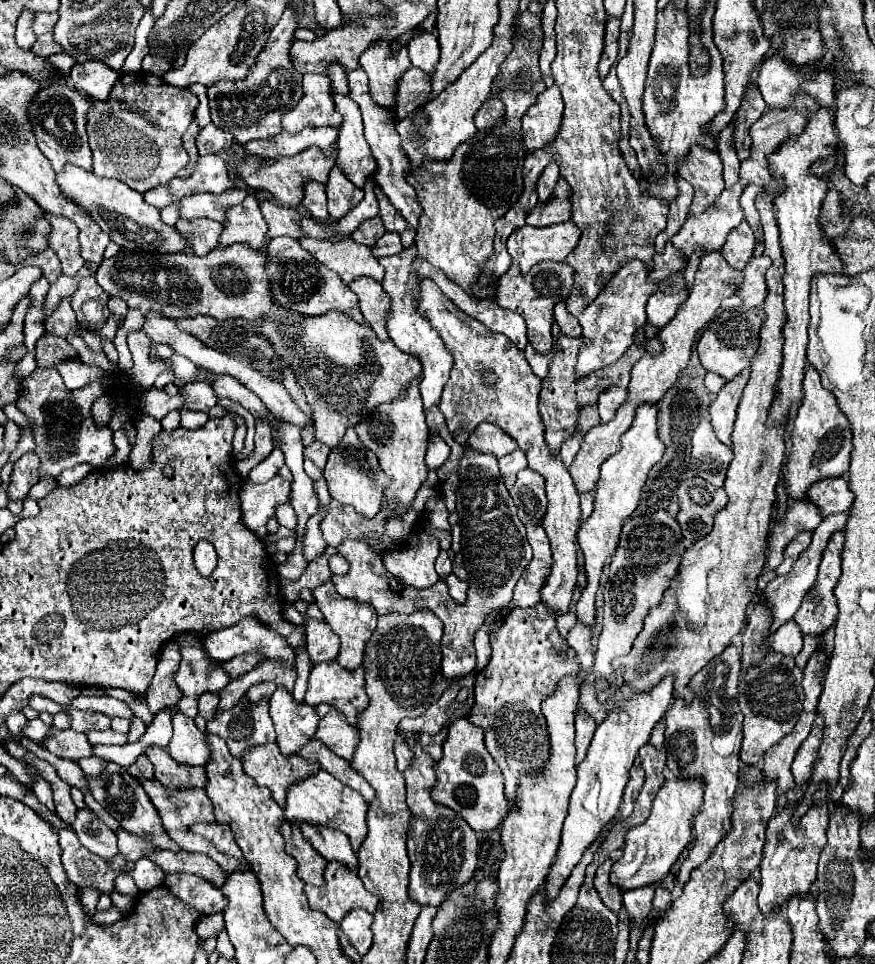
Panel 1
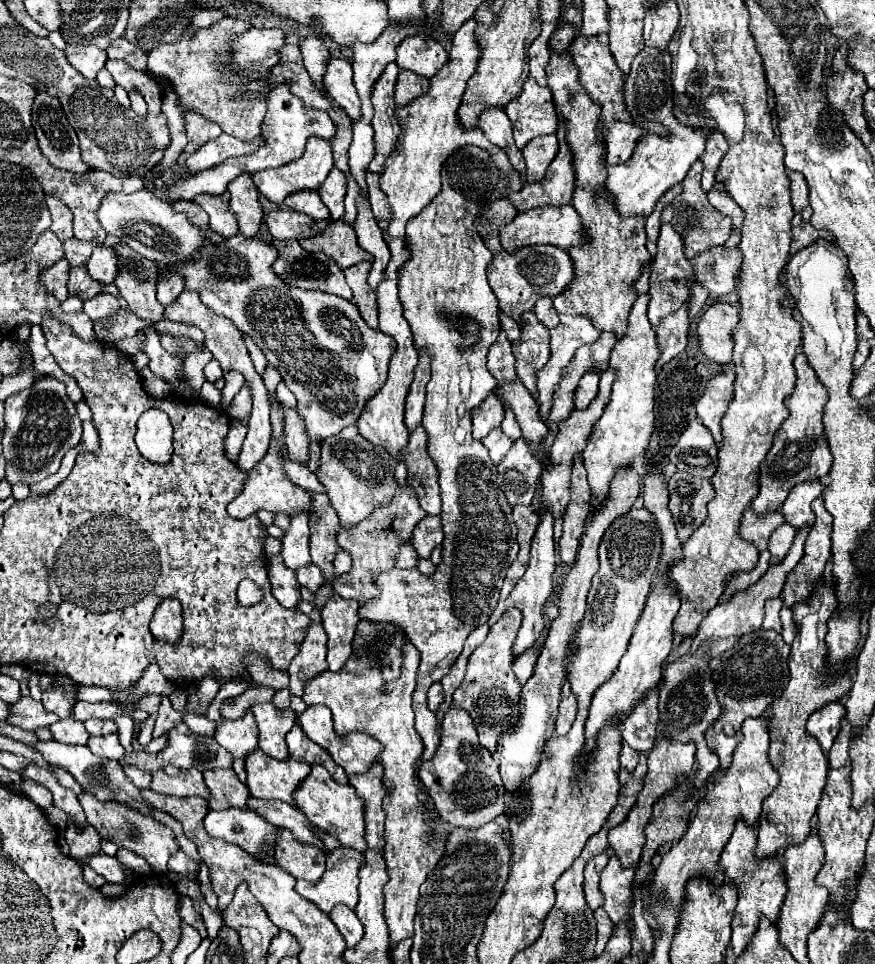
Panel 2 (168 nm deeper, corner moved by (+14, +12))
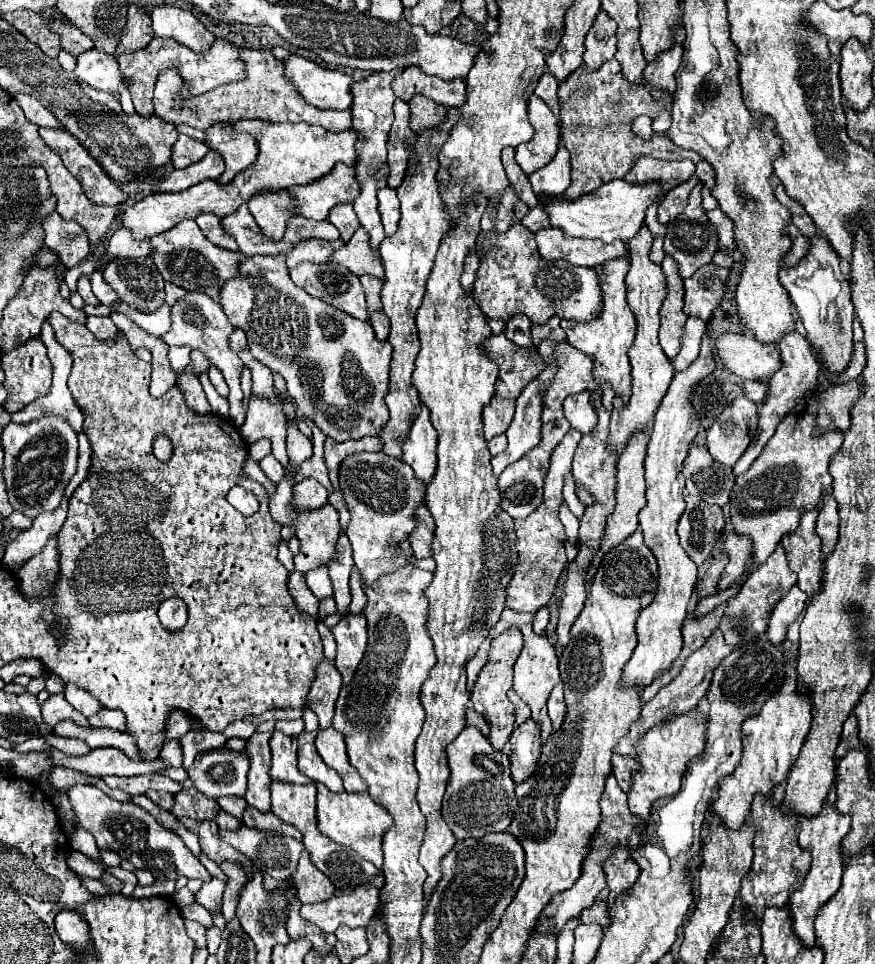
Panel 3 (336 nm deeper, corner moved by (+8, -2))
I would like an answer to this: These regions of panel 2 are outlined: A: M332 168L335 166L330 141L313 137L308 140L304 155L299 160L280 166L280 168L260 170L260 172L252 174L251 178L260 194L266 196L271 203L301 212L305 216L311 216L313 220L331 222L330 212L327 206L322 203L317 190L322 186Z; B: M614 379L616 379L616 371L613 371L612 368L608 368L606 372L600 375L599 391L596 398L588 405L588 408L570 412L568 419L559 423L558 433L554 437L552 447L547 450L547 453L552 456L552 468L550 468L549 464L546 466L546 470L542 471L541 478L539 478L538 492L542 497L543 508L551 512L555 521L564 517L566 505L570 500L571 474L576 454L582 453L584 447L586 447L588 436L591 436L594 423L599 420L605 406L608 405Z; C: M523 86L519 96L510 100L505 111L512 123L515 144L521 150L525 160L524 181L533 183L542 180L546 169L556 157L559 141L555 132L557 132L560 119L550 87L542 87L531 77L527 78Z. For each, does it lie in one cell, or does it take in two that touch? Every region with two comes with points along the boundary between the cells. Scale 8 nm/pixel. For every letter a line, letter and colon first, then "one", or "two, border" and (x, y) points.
A: two, border (316, 191), (306, 189), (291, 193), (283, 200), (283, 205)
B: one
C: two, border (554, 133), (534, 137), (522, 150)

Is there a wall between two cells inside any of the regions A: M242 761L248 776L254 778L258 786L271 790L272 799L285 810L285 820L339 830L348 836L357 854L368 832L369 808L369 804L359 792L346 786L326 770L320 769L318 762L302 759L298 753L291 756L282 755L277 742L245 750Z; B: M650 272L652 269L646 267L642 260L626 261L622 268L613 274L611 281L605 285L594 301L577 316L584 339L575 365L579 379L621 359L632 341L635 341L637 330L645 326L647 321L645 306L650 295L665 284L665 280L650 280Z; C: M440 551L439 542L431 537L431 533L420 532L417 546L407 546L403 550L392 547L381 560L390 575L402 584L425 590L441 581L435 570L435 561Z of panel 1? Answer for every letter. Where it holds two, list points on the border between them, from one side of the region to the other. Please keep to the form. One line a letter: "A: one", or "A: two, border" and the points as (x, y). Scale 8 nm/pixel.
A: two, border (320, 769), (294, 781), (286, 789), (283, 806)
B: one
C: one

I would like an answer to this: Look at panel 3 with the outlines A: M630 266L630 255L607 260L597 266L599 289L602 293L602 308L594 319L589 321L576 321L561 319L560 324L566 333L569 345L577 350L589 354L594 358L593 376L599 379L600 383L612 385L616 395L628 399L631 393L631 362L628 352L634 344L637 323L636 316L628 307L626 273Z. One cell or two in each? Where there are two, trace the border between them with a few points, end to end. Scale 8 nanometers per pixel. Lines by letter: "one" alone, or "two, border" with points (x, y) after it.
A: one

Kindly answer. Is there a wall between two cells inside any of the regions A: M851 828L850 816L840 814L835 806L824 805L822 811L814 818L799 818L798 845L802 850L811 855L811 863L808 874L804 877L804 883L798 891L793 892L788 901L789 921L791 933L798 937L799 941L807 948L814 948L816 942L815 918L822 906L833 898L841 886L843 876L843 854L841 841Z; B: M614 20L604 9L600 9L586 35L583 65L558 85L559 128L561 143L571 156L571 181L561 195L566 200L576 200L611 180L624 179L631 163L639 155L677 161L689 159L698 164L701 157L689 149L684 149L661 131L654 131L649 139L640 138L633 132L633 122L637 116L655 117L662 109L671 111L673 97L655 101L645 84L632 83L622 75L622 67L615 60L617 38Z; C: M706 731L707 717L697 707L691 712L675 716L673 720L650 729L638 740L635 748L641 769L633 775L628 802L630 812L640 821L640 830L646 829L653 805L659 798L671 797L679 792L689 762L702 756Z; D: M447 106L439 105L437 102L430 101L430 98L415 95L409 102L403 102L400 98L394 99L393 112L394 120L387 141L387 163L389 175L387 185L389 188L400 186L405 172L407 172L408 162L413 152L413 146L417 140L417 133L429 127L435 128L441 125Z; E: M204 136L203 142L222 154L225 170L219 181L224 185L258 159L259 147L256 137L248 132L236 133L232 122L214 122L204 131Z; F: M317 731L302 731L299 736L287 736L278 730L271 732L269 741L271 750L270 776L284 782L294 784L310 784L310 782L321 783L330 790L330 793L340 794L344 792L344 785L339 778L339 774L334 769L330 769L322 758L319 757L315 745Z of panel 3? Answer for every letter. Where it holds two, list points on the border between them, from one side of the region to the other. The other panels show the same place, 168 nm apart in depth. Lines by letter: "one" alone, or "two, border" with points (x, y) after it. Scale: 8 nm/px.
A: one
B: two, border (614, 58), (611, 57), (604, 61), (595, 69), (587, 68), (583, 65)
C: one
D: two, border (407, 102), (410, 111), (408, 125), (417, 132)
E: one
F: two, border (297, 736), (297, 768), (313, 780)

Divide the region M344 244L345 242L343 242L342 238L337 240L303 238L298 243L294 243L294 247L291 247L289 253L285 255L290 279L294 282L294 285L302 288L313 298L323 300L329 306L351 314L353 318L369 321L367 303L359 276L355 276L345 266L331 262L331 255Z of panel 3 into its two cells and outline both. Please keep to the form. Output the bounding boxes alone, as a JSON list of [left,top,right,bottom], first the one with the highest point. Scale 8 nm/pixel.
[[286,238,344,268],[289,261,369,321]]

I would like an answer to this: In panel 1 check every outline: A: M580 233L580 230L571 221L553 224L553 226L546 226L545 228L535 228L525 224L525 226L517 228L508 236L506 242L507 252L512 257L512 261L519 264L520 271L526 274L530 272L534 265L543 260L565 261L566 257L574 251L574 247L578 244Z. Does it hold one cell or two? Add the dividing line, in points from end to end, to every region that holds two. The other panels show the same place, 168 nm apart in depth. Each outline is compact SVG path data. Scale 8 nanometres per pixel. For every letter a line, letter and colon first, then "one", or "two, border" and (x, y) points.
A: one

